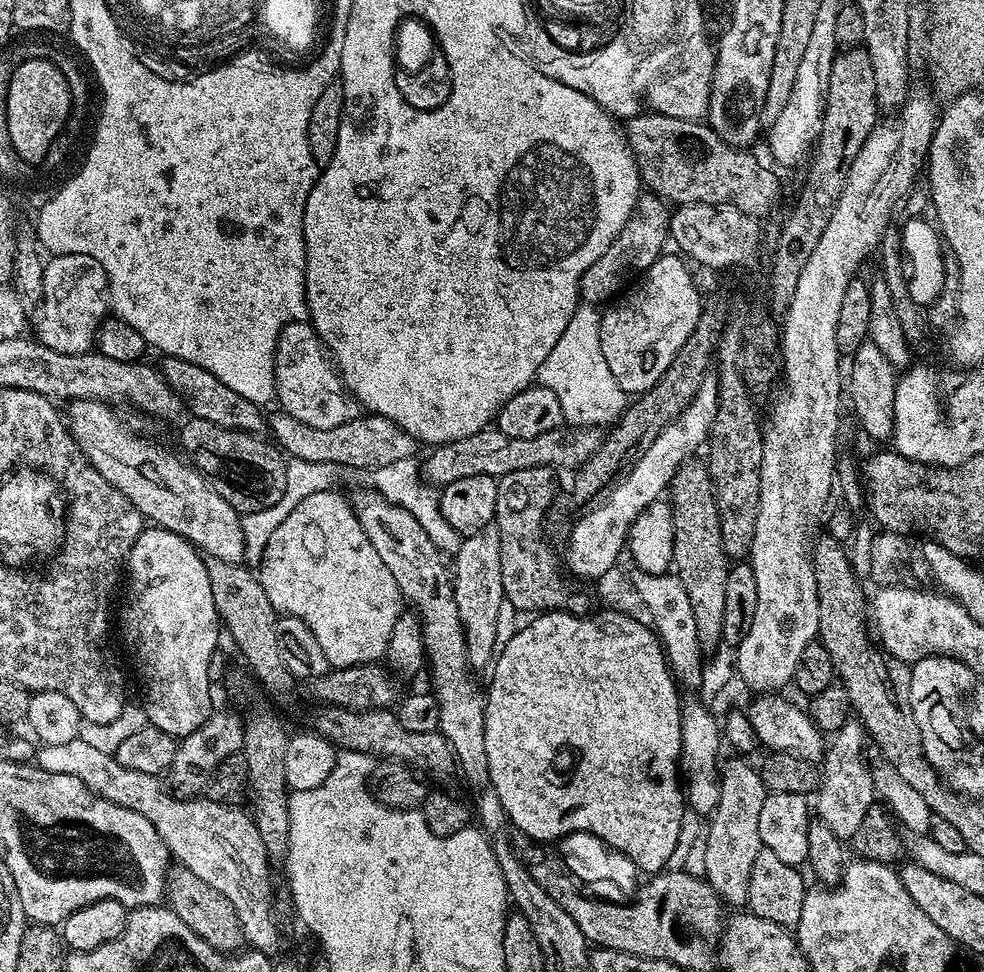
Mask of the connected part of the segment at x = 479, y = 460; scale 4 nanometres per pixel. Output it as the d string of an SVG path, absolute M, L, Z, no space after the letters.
M571 426L538 434L538 438L510 438L499 430L485 430L470 434L470 438L458 438L449 444L433 447L428 461L423 461L422 476L430 485L443 486L458 478L470 478L470 474L486 474L499 478L515 471L529 470L530 467L575 470L595 454L600 447L600 441L601 437L595 431Z

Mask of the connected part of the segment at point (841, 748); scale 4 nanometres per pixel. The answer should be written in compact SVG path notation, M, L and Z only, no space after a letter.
M856 718L848 719L834 733L822 760L819 789L814 796L815 815L822 822L826 822L826 826L830 826L830 830L842 842L851 841L854 830L858 830L862 818L866 818L866 810L874 807L876 787L872 784L869 761L864 761L864 740L866 741L866 729Z

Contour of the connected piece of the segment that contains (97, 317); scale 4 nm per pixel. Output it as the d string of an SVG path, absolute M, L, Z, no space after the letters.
M86 254L52 256L42 274L42 298L36 316L35 339L58 350L58 354L93 351L96 331L110 312L108 275L104 267Z

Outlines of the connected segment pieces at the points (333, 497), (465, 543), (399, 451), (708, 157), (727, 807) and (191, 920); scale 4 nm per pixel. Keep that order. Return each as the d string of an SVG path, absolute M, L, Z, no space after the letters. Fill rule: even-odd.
M336 492L311 494L294 507L266 543L264 555L258 563L258 575L261 586L266 590L266 598L270 598L277 613L302 618L302 622L310 626L314 638L318 638L318 646L322 646L328 665L349 668L371 664L374 658L387 653L390 630L394 630L398 615L398 593L394 578L388 575L382 558L378 558L372 550L370 538L366 538L351 503Z
M493 522L482 530L463 537L452 560L453 588L458 604L460 622L464 628L464 646L471 669L487 669L493 661L499 607L504 599L502 586L501 536ZM488 664L488 665L487 665Z
M276 410L273 416L267 417L267 421L271 439L278 445L281 453L305 462L337 463L345 470L351 468L373 470L417 455L418 442L410 434L406 434L406 430L375 414L367 418L342 422L342 426L330 426L330 430L306 426L306 422L298 422L298 418L283 410Z
M656 111L648 114L627 117L626 143L636 160L643 183L653 193L659 194L665 201L673 205L681 204L725 204L735 206L746 214L763 218L767 212L776 208L780 200L780 180L764 164L759 164L748 150L732 148L707 123L686 121L682 118L664 116Z
M736 758L723 765L718 776L720 797L716 811L711 813L712 825L708 828L708 837L704 840L703 879L719 894L725 905L747 905L750 894L750 870L754 870L754 858L762 847L758 834L758 817L762 811L762 802L766 789L756 764L747 764L747 759Z
M176 866L169 871L166 904L175 916L182 918L182 922L190 926L190 930L194 930L194 934L198 934L198 938L202 938L202 942L214 946L214 950L236 954L245 947L242 922L238 918L238 910L230 906L230 898L226 898L226 894L218 894L218 890L210 886L210 882L202 882L202 878L198 878L198 874L188 868Z

